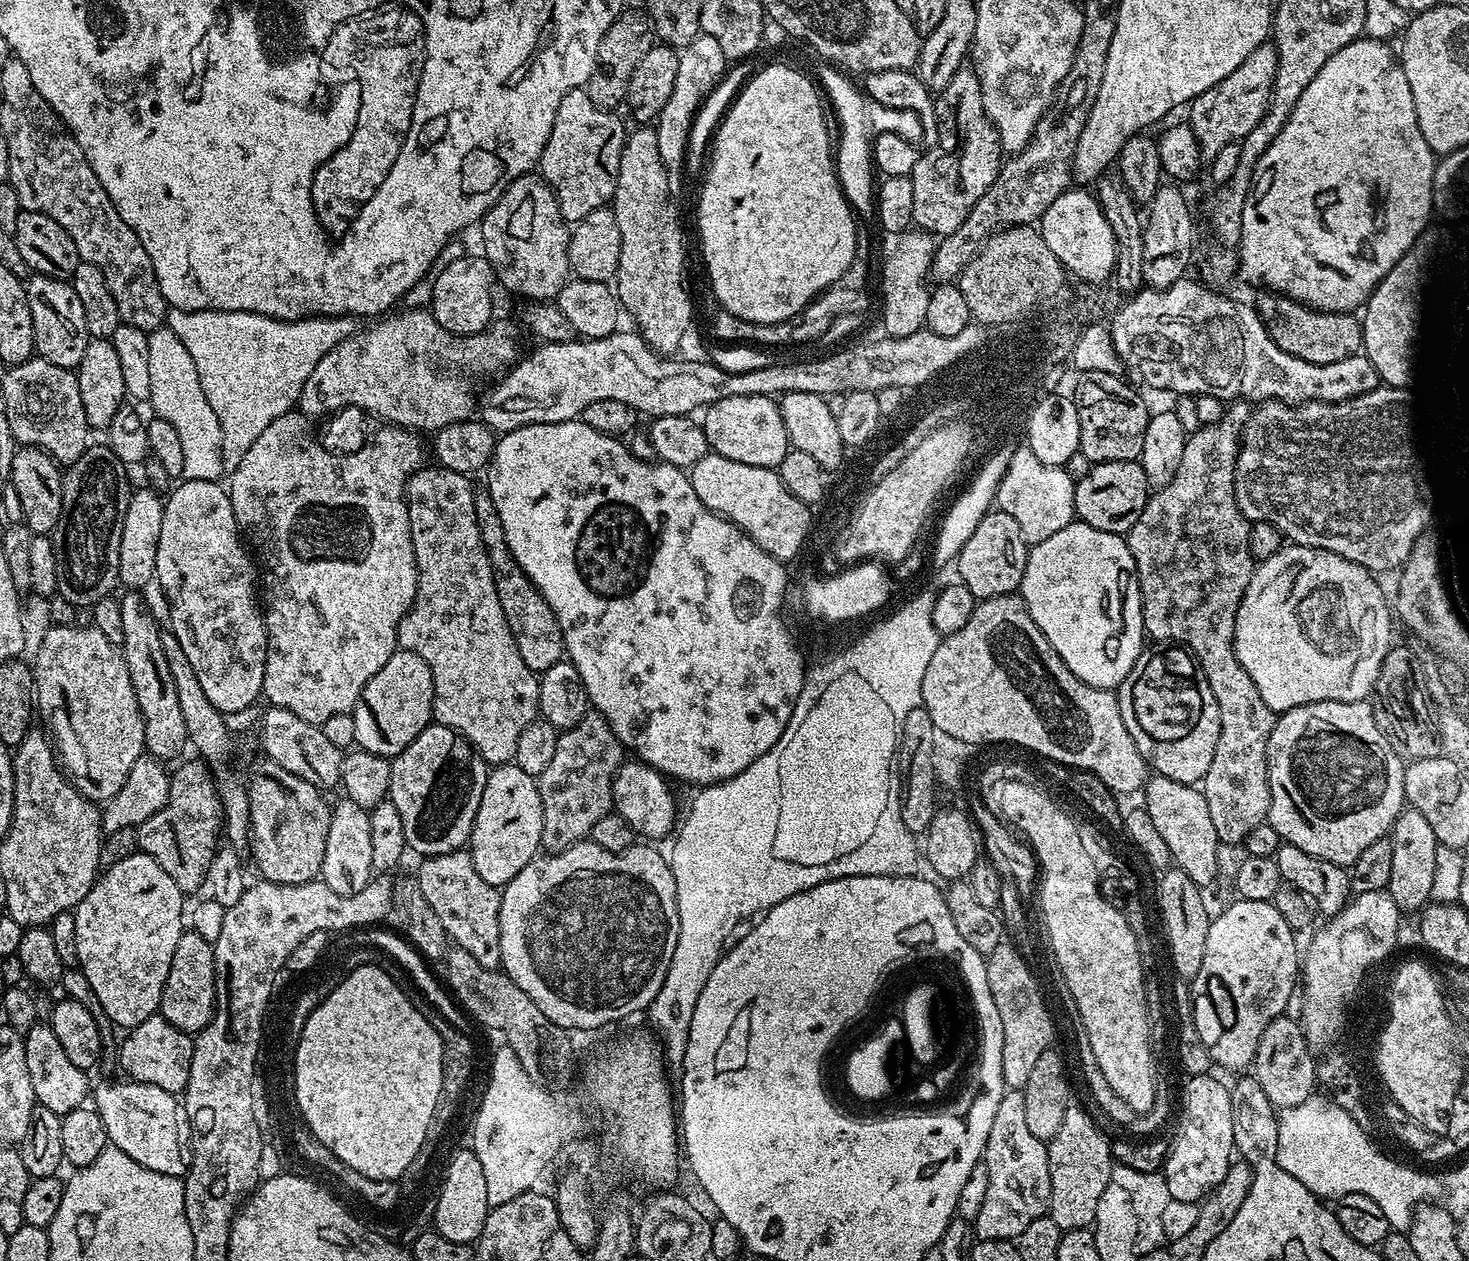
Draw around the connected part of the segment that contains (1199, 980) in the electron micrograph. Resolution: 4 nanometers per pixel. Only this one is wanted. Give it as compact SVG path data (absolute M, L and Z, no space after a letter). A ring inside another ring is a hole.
M1233 899L1233 904L1225 912L1211 917L1206 934L1206 954L1202 954L1202 966L1190 982L1192 1004L1190 1002L1190 1024L1194 1036L1208 1047L1208 1056L1220 1068L1229 1068L1235 1074L1253 1067L1258 1042L1262 1032L1276 1016L1285 1015L1288 999L1298 988L1298 973L1302 968L1302 956L1296 953L1297 933L1278 914L1275 903L1267 900ZM1224 988L1232 999L1236 1020L1224 1020Z

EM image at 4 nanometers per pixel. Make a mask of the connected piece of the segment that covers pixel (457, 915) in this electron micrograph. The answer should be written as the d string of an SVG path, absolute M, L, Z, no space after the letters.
M468 850L430 856L419 861L420 873L414 878L422 886L422 894L426 894L426 902L430 902L434 914L442 922L448 932L448 939L453 945L480 962L482 966L500 968L500 893L501 889L490 886L474 870L472 853Z

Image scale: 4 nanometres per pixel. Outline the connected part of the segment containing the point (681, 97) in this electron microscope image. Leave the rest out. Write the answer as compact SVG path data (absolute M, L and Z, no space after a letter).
M703 34L696 36L685 48L679 49L678 78L674 81L674 91L666 106L662 106L660 115L654 121L658 134L658 150L662 154L662 162L668 167L669 173L683 166L688 156L688 139L692 133L692 124L696 121L696 113L700 105L707 100L726 71L726 61L722 54L722 46L718 46L715 38Z

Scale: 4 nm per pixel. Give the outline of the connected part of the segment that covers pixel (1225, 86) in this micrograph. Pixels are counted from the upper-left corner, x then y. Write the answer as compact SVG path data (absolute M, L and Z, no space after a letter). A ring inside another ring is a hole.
M1265 42L1248 55L1246 62L1242 62L1234 74L1226 74L1222 82L1210 86L1210 90L1192 101L1187 109L1186 123L1196 136L1201 153L1214 154L1222 150L1222 146L1235 144L1252 132L1268 108L1275 69L1276 49L1271 43Z

